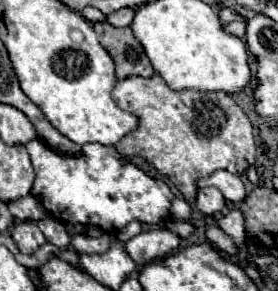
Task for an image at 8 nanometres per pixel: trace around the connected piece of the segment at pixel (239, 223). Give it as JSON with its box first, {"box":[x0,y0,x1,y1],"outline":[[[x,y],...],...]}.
{"box":[218,212,246,244],"outline":[[[230,212],[228,216],[222,216],[222,218],[218,220],[218,226],[220,226],[236,244],[242,244],[242,240],[246,238],[244,214],[242,214],[242,212]]]}

